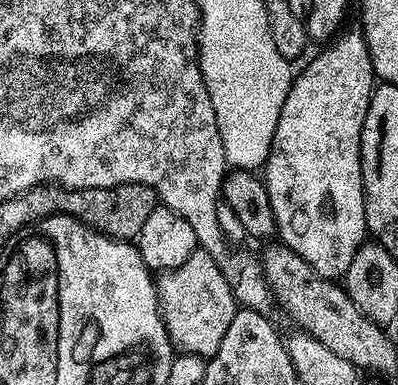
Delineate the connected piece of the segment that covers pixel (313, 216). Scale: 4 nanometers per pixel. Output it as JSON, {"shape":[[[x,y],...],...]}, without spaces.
{"shape":[[[340,31],[324,47],[328,47],[324,52],[317,53],[300,72],[298,69],[297,75],[292,79],[289,94],[285,98],[285,106],[281,106],[281,118],[277,118],[277,130],[273,134],[273,142],[271,143],[271,157],[267,159],[266,165],[261,172],[263,185],[267,187],[267,193],[269,194],[269,206],[273,206],[273,218],[275,219],[278,239],[286,244],[288,248],[292,248],[302,260],[309,262],[309,266],[313,266],[313,270],[317,270],[319,276],[333,281],[338,281],[347,275],[349,262],[353,262],[353,254],[357,254],[357,250],[369,236],[367,219],[365,218],[363,175],[361,174],[361,162],[359,159],[361,158],[361,130],[365,122],[365,114],[369,110],[371,95],[373,95],[377,87],[377,77],[373,70],[373,62],[362,31],[347,31]]]}

